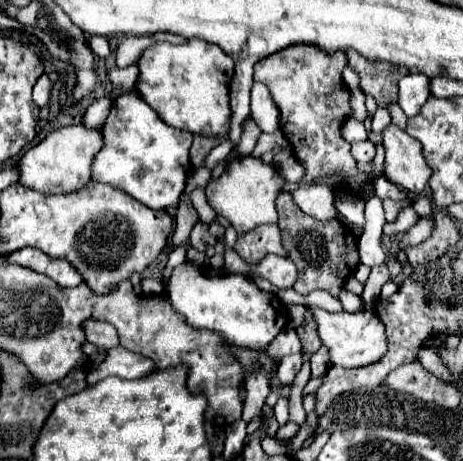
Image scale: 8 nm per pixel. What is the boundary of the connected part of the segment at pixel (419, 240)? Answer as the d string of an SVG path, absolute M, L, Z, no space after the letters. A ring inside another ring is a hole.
M420 217L420 221L410 227L410 231L406 231L398 243L400 251L406 251L408 247L418 247L422 245L434 231L434 219L432 217Z

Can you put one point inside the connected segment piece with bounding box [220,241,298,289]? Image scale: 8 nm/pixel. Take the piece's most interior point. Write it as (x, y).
(280, 271)

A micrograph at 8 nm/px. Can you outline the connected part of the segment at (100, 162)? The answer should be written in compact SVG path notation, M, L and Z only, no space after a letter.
M134 91L118 97L102 127L104 145L92 161L92 179L132 195L150 209L176 207L186 187L192 133L166 125L156 111Z

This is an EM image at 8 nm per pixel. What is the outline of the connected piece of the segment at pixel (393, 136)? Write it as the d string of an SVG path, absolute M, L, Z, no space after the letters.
M394 123L382 131L382 145L386 155L386 179L408 193L420 193L430 179L422 145Z

